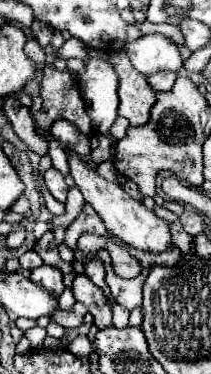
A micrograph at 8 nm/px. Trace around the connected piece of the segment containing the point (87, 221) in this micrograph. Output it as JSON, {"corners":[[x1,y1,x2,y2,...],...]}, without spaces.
{"corners":[[84,204,80,216,68,226,66,238,64,238,64,244,74,250,74,260,78,260,82,264,88,264,90,260,76,246,80,234,84,234,84,232,92,232,92,234,100,234,100,236,110,236,110,232,104,228,104,222,98,218,98,214,94,212,94,208,90,208,88,204]]}

